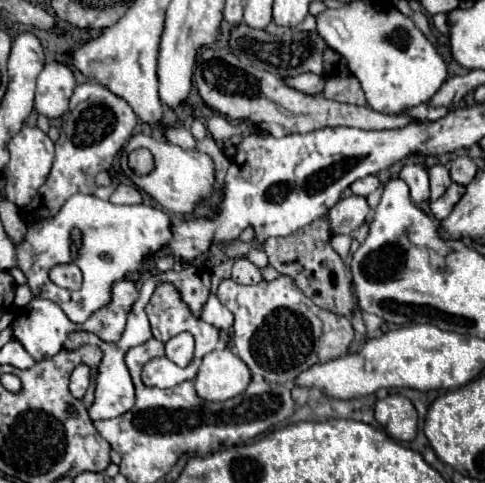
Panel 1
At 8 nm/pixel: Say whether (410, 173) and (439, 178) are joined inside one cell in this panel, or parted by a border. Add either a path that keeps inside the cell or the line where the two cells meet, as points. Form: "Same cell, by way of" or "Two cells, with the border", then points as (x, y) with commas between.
Two cells, with the border (428, 166), (431, 190), (430, 199), (428, 203)

